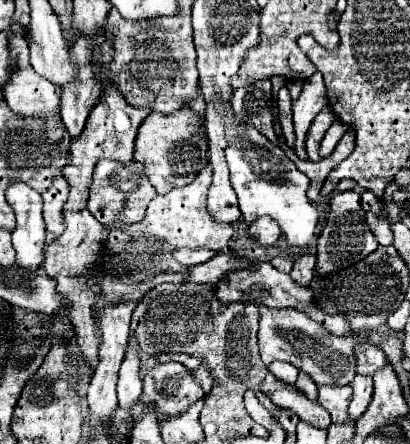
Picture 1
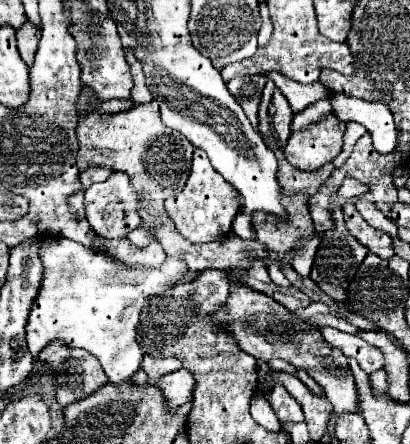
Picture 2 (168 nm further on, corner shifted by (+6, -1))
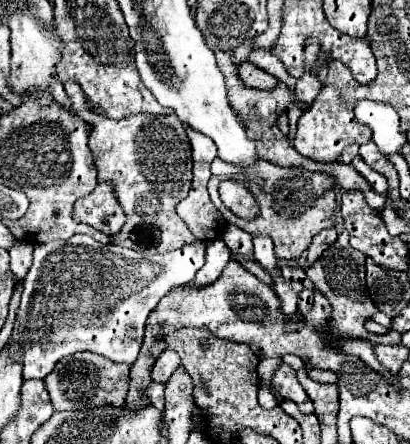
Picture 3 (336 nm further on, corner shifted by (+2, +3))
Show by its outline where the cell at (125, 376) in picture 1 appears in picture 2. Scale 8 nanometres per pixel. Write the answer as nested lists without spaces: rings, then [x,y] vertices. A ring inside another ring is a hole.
[[[64,237],[42,243],[40,261],[44,265],[42,287],[26,325],[28,349],[34,359],[38,359],[38,353],[50,341],[62,339],[72,347],[90,351],[102,363],[112,385],[128,381],[142,363],[142,351],[136,341],[136,325],[146,297],[162,295],[168,287],[178,283],[188,267],[180,259],[168,257],[160,269],[130,269],[100,251]]]

